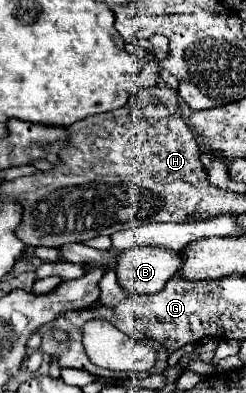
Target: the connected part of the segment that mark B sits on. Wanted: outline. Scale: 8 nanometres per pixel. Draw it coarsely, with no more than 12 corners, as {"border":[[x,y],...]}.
{"border":[[125,251],[115,273],[127,297],[159,293],[177,251]]}

